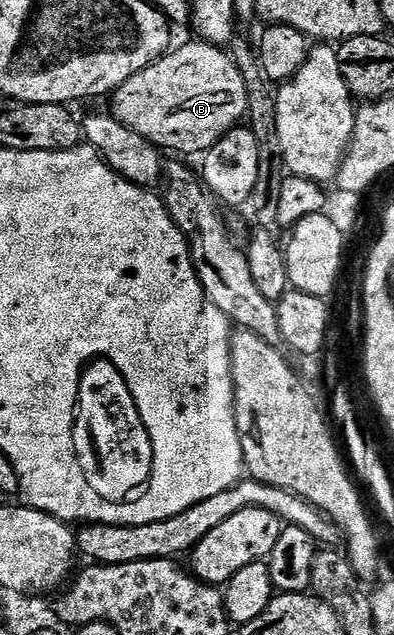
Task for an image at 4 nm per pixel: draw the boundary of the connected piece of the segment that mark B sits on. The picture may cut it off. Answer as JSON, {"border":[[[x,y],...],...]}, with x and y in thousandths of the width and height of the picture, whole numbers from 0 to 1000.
{"border":[[[518,66],[497,68],[470,69],[462,76],[442,74],[383,104],[353,110],[353,117],[322,123],[322,129],[312,129],[312,135],[302,135],[282,151],[282,181],[289,187],[322,198],[322,205],[363,211],[363,217],[373,217],[401,233],[431,233],[439,243],[528,239],[541,227],[556,224],[556,217],[566,217],[566,211],[604,200],[627,183],[629,145],[619,139],[617,123],[591,98],[591,90],[569,74]]]}

